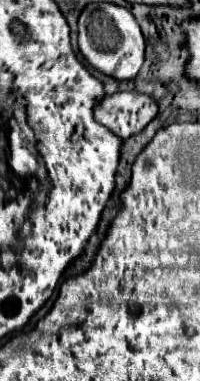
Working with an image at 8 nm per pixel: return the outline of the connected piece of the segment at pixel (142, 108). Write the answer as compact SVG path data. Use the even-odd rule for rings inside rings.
M130 91L106 95L102 105L96 109L96 119L116 135L128 139L140 133L156 113L158 105L150 95Z

